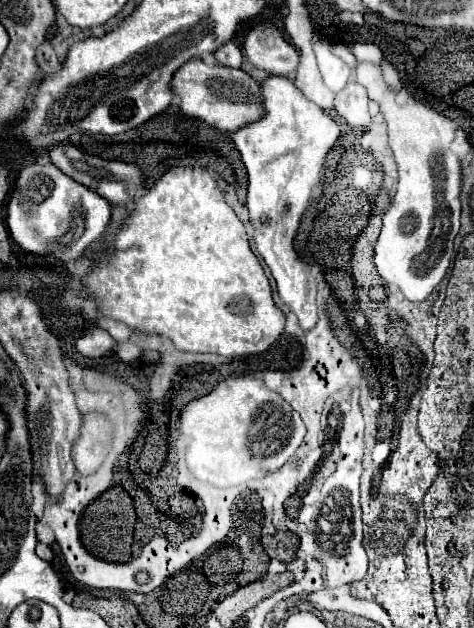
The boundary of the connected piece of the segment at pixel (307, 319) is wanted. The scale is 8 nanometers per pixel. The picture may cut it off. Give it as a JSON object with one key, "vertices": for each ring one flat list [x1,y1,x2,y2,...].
{"vertices":[[270,74,260,84,260,98,264,108,262,118,232,134,236,150,250,174,246,206,256,232,254,244,276,280,282,302,296,314,300,328,310,330,318,320,316,280,310,274,310,266,298,262,292,240,302,214,310,206,312,188,320,182,324,158,334,144,334,136,340,134,340,126,330,114,310,102,292,78]]}

